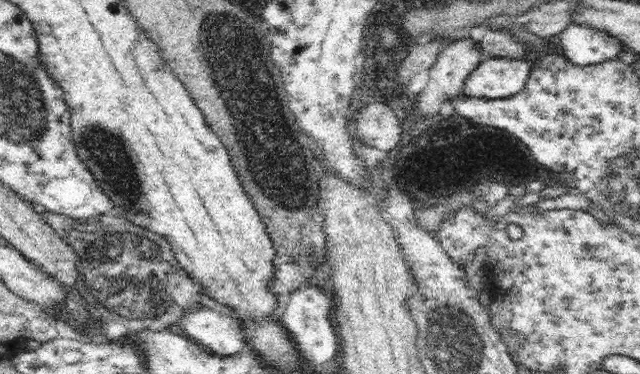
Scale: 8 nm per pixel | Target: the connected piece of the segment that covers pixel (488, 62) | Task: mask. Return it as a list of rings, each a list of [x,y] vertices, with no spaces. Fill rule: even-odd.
[[[483,58],[465,80],[463,94],[490,100],[510,98],[526,88],[531,72],[530,63],[522,58]]]

